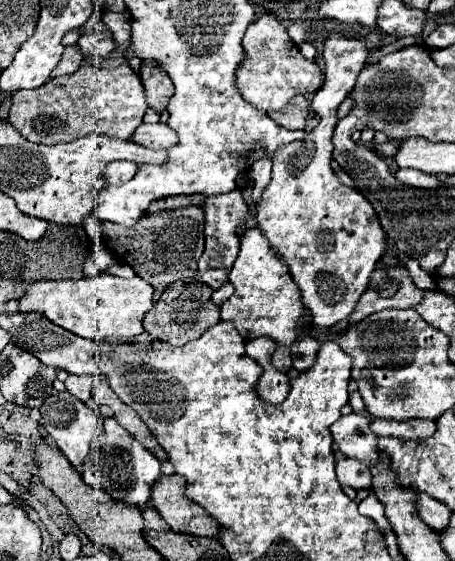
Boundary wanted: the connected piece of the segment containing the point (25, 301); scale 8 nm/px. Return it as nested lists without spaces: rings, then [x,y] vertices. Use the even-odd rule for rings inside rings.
[[[107,272],[97,274],[93,278],[85,276],[81,280],[41,280],[41,282],[33,282],[25,288],[25,294],[19,298],[19,312],[37,312],[45,318],[49,318],[53,324],[79,334],[83,338],[101,342],[105,338],[117,338],[117,340],[131,340],[137,334],[143,332],[143,316],[145,312],[151,310],[153,306],[153,286],[147,284],[143,278],[135,276],[131,280],[119,278],[119,276],[111,276]]]

